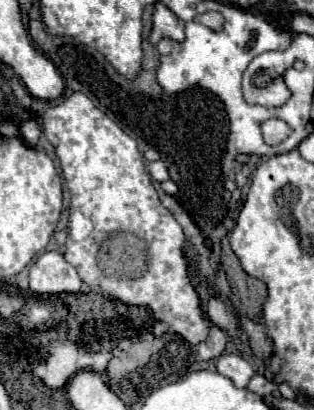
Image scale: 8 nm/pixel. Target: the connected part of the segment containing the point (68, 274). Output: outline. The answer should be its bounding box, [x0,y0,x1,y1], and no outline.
[30,252,82,294]

